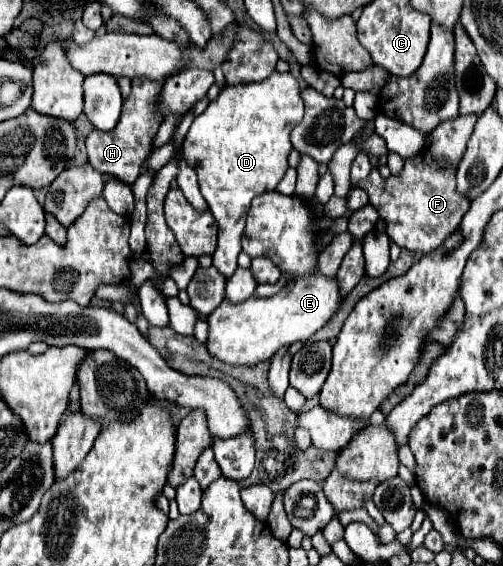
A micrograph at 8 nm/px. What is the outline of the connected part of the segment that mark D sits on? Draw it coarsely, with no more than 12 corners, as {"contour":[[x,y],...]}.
{"contour":[[299,84],[225,86],[183,156],[231,278],[251,200],[287,172]]}

